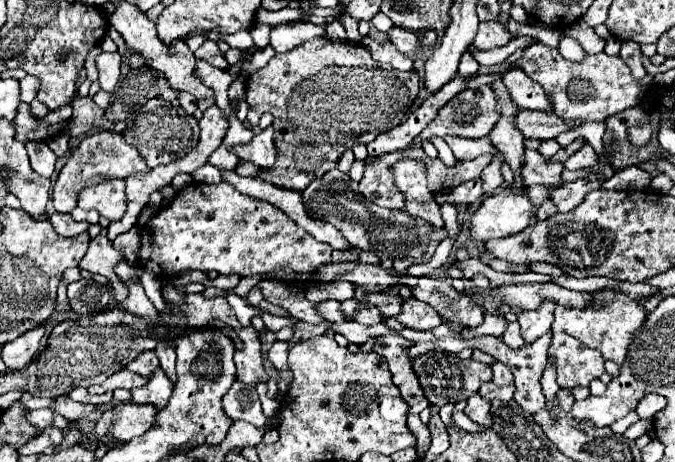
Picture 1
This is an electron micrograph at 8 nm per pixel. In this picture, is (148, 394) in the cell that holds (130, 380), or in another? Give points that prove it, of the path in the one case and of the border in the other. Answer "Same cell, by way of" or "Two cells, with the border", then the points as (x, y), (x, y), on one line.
Two cells, with the border (131, 390), (140, 387), (145, 387), (147, 380)

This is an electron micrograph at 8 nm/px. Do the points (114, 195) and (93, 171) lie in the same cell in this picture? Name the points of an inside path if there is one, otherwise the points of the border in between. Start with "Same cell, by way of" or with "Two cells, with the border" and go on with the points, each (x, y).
Two cells, with the border (77, 206), (78, 195), (84, 189), (96, 186), (97, 184), (112, 179), (119, 179), (125, 181)

